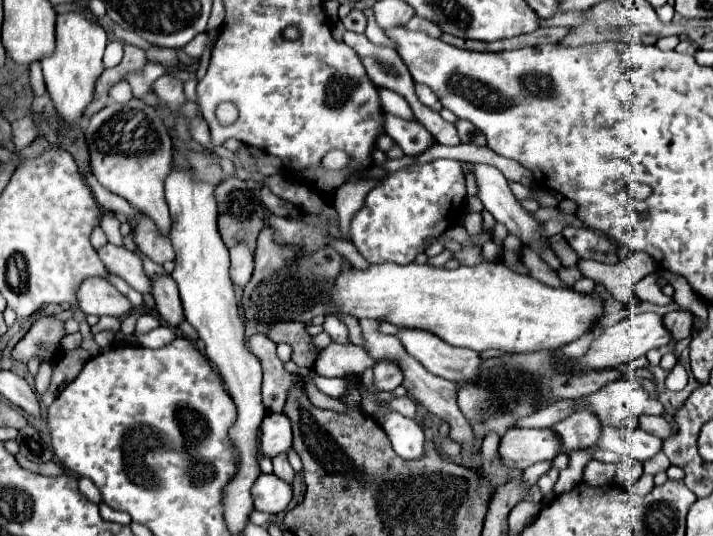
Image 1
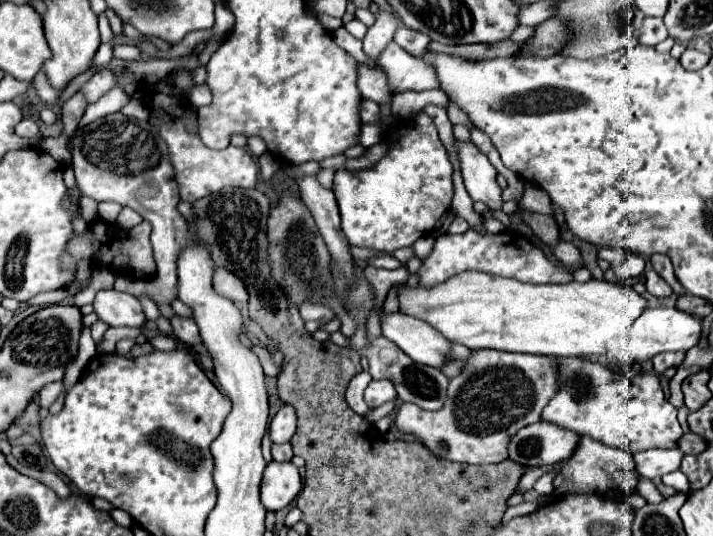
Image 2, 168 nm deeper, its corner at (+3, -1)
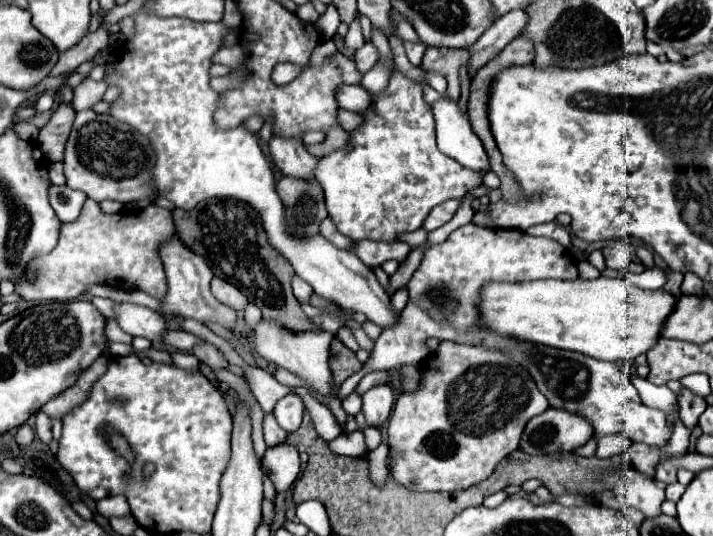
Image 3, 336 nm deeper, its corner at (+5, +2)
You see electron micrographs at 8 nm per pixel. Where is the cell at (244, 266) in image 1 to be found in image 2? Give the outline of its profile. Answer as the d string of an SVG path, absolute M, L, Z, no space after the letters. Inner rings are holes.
M226 269L214 271L212 287L214 287L214 291L218 291L218 295L222 295L234 303L246 303L248 301L248 291L246 291L244 283Z

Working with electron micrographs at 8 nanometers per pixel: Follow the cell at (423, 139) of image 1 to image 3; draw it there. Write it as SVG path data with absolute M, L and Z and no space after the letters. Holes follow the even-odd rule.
M344 84L338 92L338 104L348 112L362 114L370 106L370 92L362 86Z

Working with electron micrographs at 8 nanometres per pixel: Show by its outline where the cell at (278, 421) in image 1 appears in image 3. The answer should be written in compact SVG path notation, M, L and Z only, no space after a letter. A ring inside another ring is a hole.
M288 394L282 400L278 400L274 408L274 418L286 432L296 432L302 422L302 412L304 412L302 398L296 394Z

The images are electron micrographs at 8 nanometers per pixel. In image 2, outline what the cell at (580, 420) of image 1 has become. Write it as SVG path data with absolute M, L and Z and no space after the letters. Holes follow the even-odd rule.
M584 439L580 441L580 447L574 451L574 455L566 461L566 467L562 469L564 483L558 487L560 495L572 495L572 493L606 493L610 489L622 489L628 493L638 493L638 471L634 457L628 451L606 447L594 439Z

